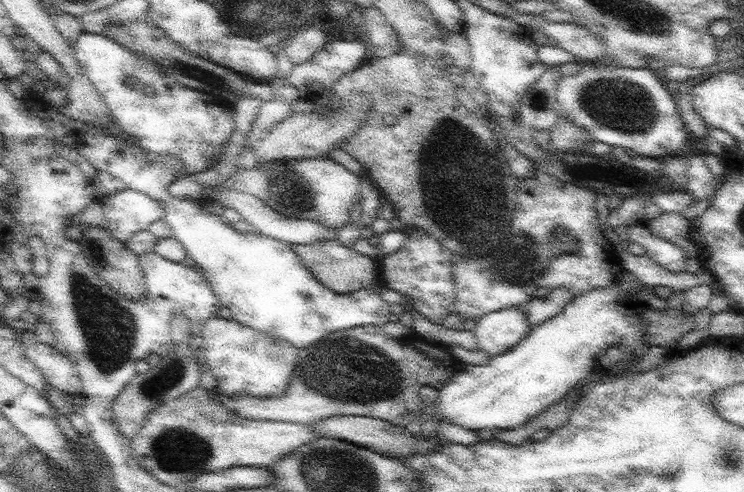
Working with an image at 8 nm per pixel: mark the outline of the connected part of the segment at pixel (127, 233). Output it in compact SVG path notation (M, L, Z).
M128 187L114 196L103 196L99 201L108 221L108 230L122 242L165 215L159 200Z

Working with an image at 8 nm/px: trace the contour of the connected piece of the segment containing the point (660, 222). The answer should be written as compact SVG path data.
M663 215L647 221L647 223L654 234L686 249L688 257L697 257L696 246L690 241L691 220L679 215Z

